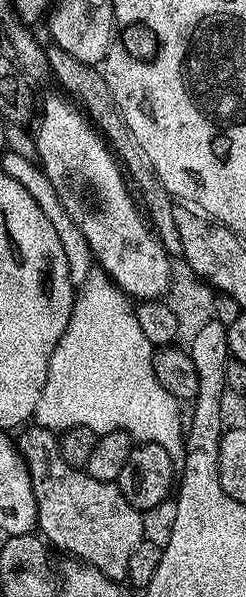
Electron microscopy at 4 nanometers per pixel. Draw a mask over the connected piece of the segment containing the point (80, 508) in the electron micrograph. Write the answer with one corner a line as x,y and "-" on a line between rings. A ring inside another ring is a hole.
59,446
53,448
53,476
37,476
37,484
32,484
40,533
66,555
99,569
105,577
124,581
129,559
146,535
144,515
127,502
115,482
99,482
57,456
62,456

